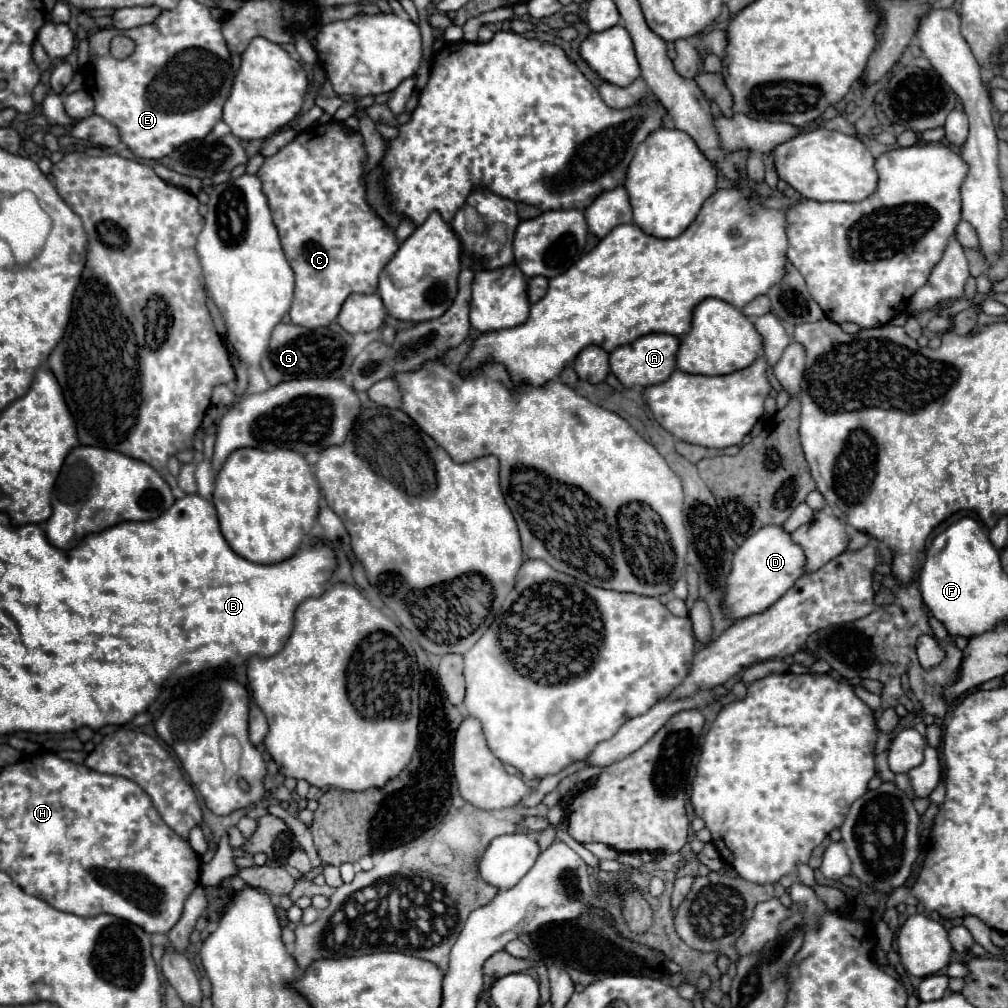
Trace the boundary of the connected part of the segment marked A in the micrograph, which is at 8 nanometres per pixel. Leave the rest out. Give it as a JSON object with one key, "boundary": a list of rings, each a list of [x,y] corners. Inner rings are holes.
{"boundary":[[[648,333],[644,337],[638,337],[634,343],[616,347],[610,353],[610,369],[612,373],[622,381],[624,387],[640,385],[656,385],[670,377],[670,373],[676,369],[676,351],[680,345],[680,337],[666,335],[666,333]]]}

